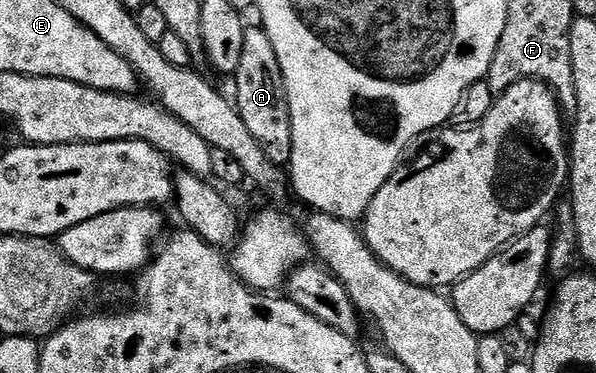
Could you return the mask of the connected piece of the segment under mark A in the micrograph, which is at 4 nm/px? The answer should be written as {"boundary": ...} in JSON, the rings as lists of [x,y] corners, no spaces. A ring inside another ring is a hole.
{"boundary":[[[249,25],[242,36],[242,60],[238,60],[238,68],[234,75],[234,105],[242,116],[250,136],[254,136],[258,148],[266,152],[266,160],[284,168],[291,163],[294,148],[288,93],[282,76],[282,64],[278,64],[278,56],[274,53],[274,44],[270,44],[270,36],[265,32],[263,25],[255,25]]]}

